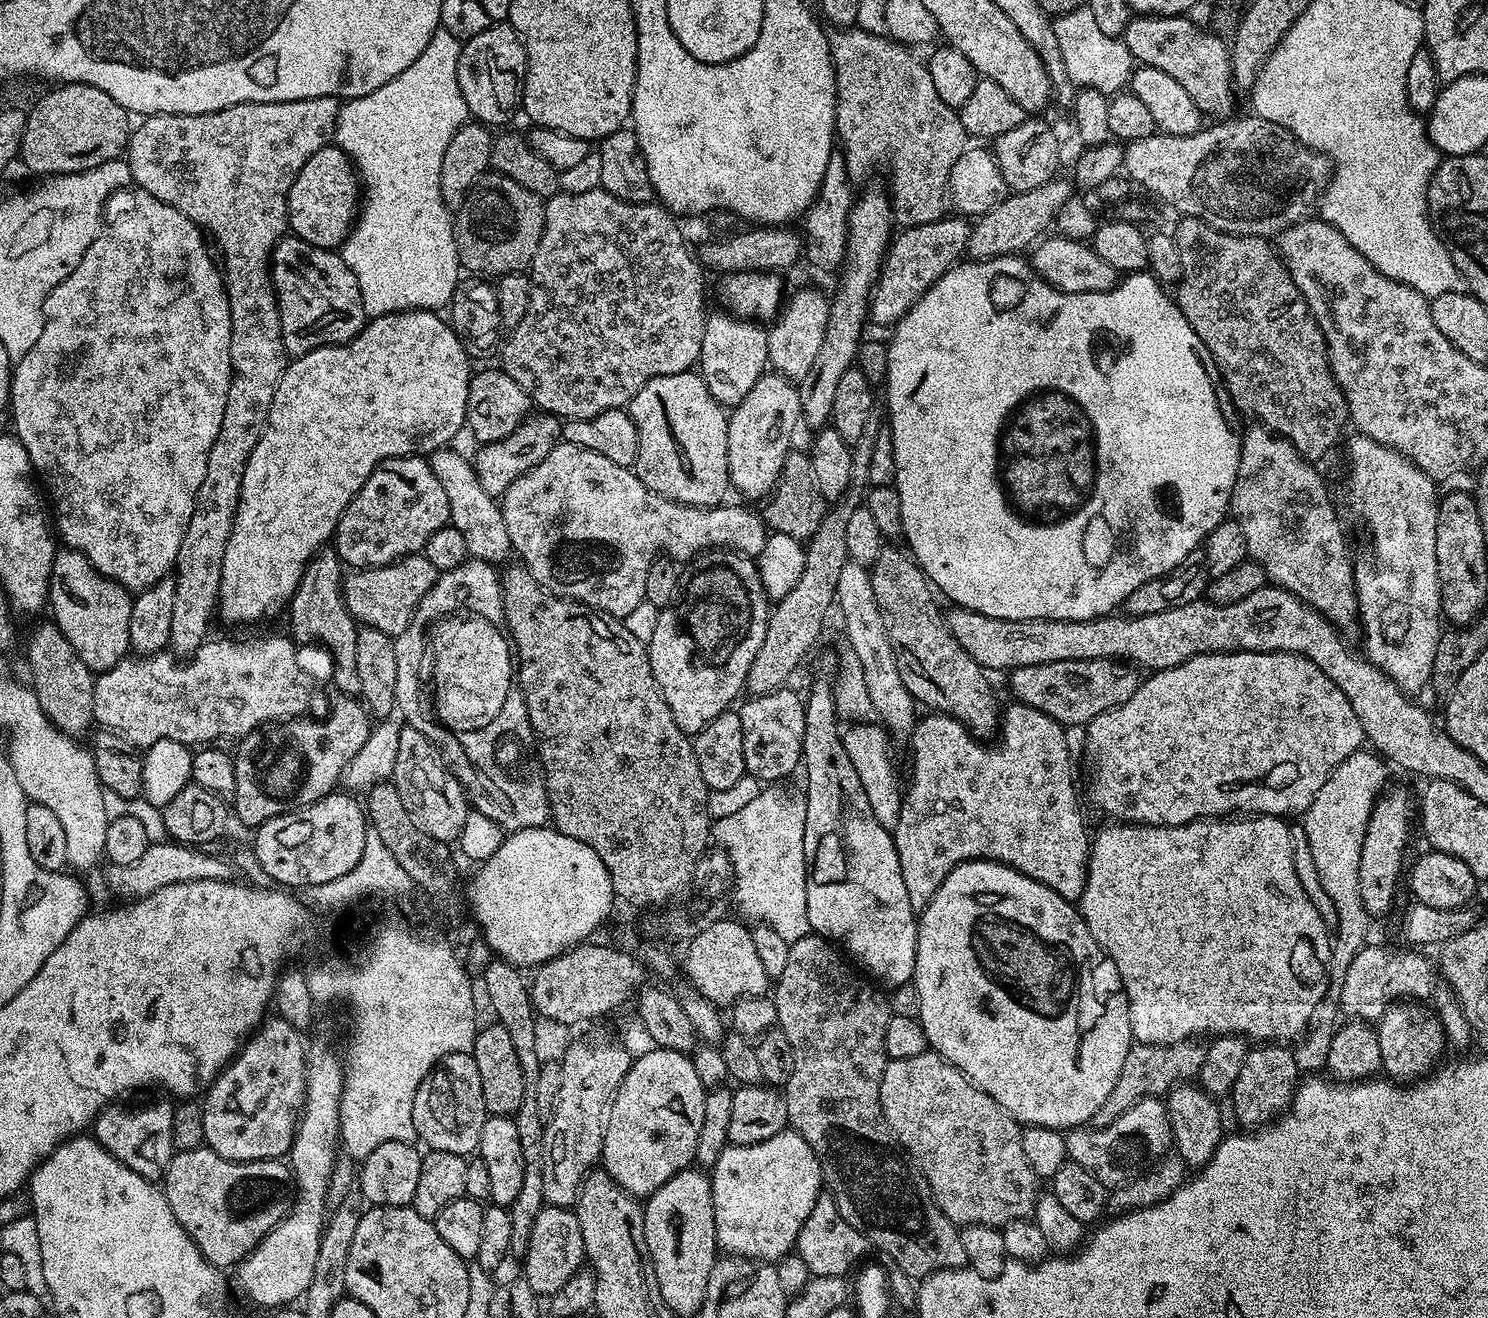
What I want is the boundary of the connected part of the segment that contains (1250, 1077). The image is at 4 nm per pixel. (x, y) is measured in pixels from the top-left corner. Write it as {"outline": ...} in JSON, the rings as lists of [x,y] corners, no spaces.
{"outline":[[[1264,1042],[1249,1047],[1242,1062],[1242,1071],[1238,1078],[1234,1078],[1230,1093],[1237,1125],[1244,1130],[1255,1130],[1283,1116],[1292,1106],[1292,1097],[1296,1094],[1301,1076],[1300,1067],[1296,1065],[1295,1051],[1291,1047],[1280,1042]]]}

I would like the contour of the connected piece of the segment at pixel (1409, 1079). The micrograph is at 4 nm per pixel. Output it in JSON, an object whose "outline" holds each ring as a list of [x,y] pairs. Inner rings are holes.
{"outline":[[[1394,1003],[1384,1011],[1380,1020],[1375,1021],[1374,1027],[1382,1050],[1383,1075],[1395,1083],[1405,1085],[1422,1080],[1445,1059],[1444,1027],[1440,1017],[1427,1003]]]}

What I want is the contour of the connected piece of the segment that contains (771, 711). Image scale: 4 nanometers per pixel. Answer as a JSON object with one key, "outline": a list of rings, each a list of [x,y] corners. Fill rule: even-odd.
{"outline":[[[785,686],[761,696],[752,696],[744,705],[739,705],[738,711],[742,718],[742,750],[746,758],[745,773],[749,777],[757,776],[760,782],[780,782],[783,776],[788,776],[792,771],[799,769],[804,754],[804,735],[806,734],[806,714],[804,713],[805,701],[796,692],[791,692],[791,687]]]}

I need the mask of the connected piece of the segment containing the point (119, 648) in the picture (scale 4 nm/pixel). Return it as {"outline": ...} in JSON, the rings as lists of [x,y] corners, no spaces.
{"outline":[[[67,546],[57,551],[48,587],[50,616],[91,672],[110,670],[129,655],[133,599],[129,589],[102,575],[80,552]]]}

